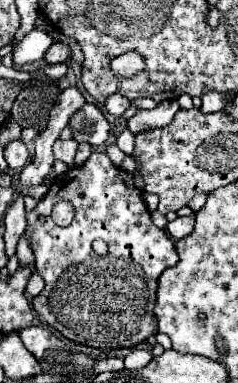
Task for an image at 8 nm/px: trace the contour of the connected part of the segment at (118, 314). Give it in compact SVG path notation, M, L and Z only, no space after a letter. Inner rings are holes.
M94 151L84 165L72 167L68 173L58 175L44 199L40 199L38 205L26 213L26 217L26 237L36 255L36 273L46 283L44 291L32 299L32 305L42 323L60 331L70 341L100 349L134 347L136 343L158 333L154 315L158 277L164 273L164 269L178 265L180 259L172 237L152 223L150 211L144 203L144 191L134 185L132 173L112 165L106 153ZM60 199L70 201L76 209L76 217L68 227L58 227L50 219L52 207ZM38 215L44 215L46 223L40 223ZM98 237L108 243L106 255L96 255L92 249L92 241Z

